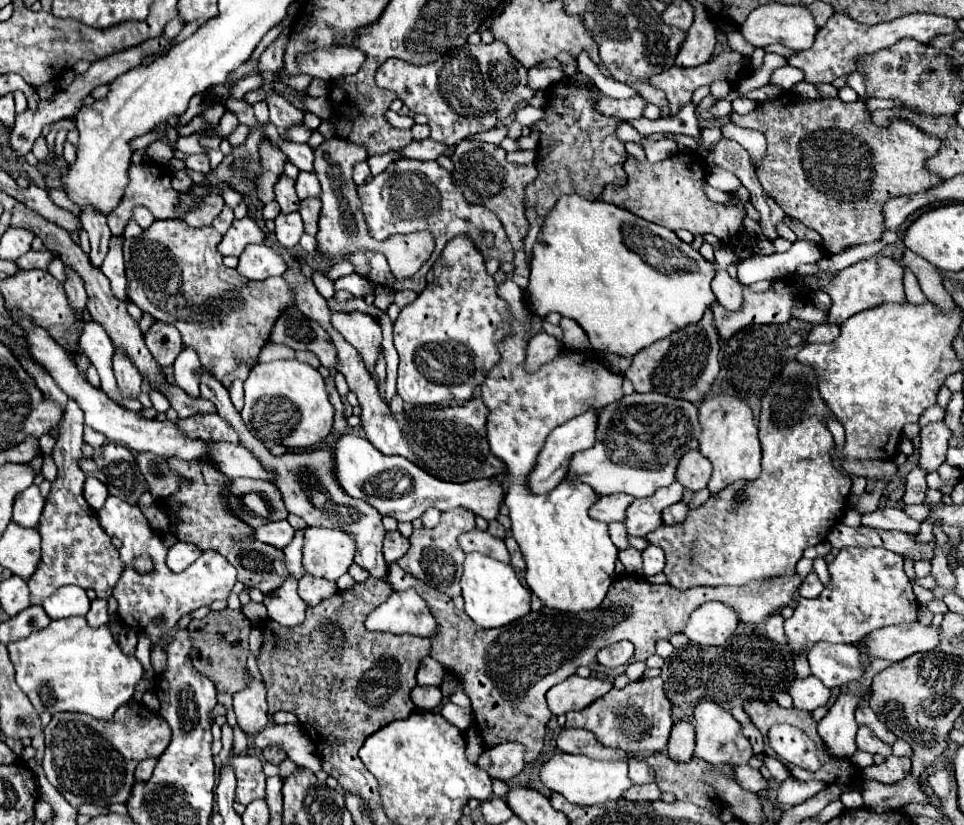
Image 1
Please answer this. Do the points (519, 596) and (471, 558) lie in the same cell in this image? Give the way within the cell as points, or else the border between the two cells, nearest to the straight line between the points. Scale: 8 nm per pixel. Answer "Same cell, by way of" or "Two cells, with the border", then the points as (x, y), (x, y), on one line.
Same cell, by way of (505, 596)

